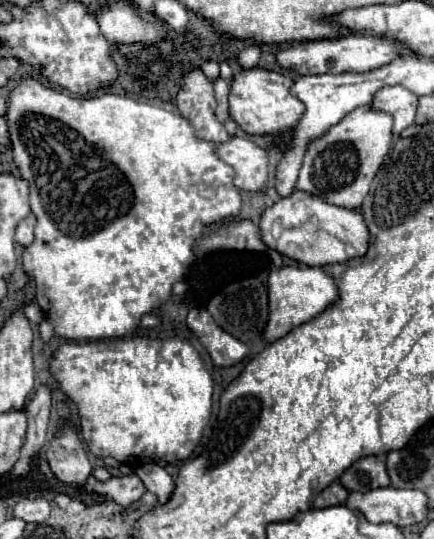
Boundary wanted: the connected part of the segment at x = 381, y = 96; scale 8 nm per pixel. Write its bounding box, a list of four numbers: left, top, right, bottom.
[372,86,418,136]

